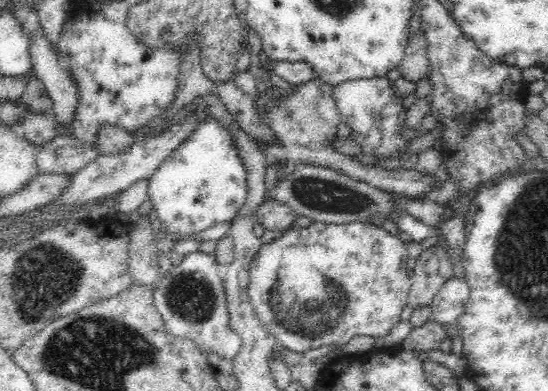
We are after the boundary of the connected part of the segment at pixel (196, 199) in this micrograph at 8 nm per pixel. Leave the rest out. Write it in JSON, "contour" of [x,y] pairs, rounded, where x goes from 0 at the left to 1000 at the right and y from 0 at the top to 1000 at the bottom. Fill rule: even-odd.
{"contour":[[[381,302],[372,312],[363,317],[363,325],[352,335],[352,340],[301,409],[297,422],[279,442],[277,453],[270,460],[270,506],[276,514],[276,527],[283,542],[277,547],[279,570],[283,575],[285,591],[301,581],[301,611],[312,609],[312,604],[321,604],[325,614],[321,621],[330,621],[330,616],[349,616],[363,596],[385,586],[391,575],[398,570],[422,568],[429,558],[429,550],[438,540],[440,529],[449,519],[449,496],[451,496],[451,448],[447,445],[447,432],[436,394],[432,391],[432,379],[427,373],[427,361],[422,358],[418,338],[389,302]]]}

